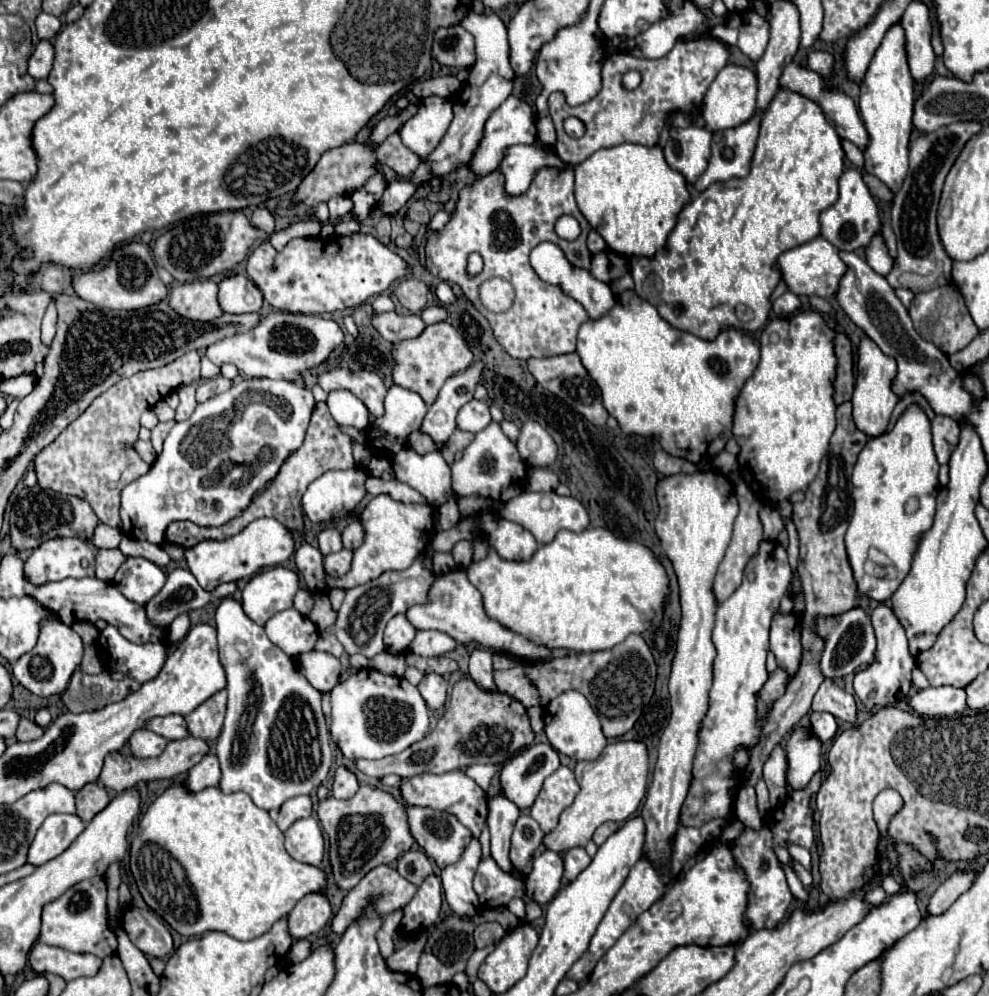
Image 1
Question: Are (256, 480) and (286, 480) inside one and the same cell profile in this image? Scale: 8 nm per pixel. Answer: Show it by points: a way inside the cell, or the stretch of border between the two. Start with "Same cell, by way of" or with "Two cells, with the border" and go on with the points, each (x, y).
Two cells, with the border (248, 507), (252, 500), (261, 491), (264, 491), (267, 485), (278, 475), (282, 464), (292, 454)

